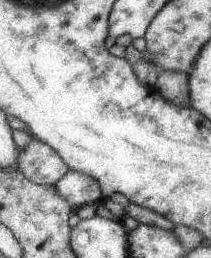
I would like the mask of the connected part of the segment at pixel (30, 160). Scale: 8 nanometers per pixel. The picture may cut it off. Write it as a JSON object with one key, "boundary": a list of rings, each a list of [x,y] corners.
{"boundary":[[[37,139],[19,152],[17,164],[29,181],[43,185],[55,185],[70,168],[53,147]]]}

